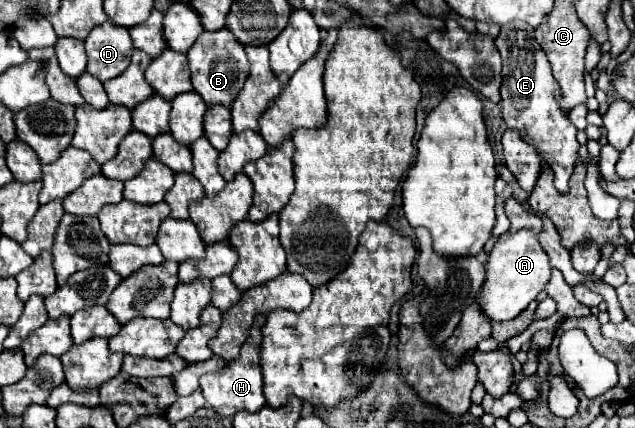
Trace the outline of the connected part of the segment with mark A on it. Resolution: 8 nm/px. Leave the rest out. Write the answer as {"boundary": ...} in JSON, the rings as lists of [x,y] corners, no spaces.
{"boundary":[[[514,195],[506,199],[504,209],[510,219],[510,229],[500,235],[490,251],[490,257],[486,261],[486,281],[478,295],[482,311],[490,317],[492,323],[510,321],[518,313],[522,313],[528,303],[534,301],[536,295],[546,287],[552,273],[550,257],[538,241],[538,235],[542,231],[542,219],[530,213],[524,203],[520,203]]]}

